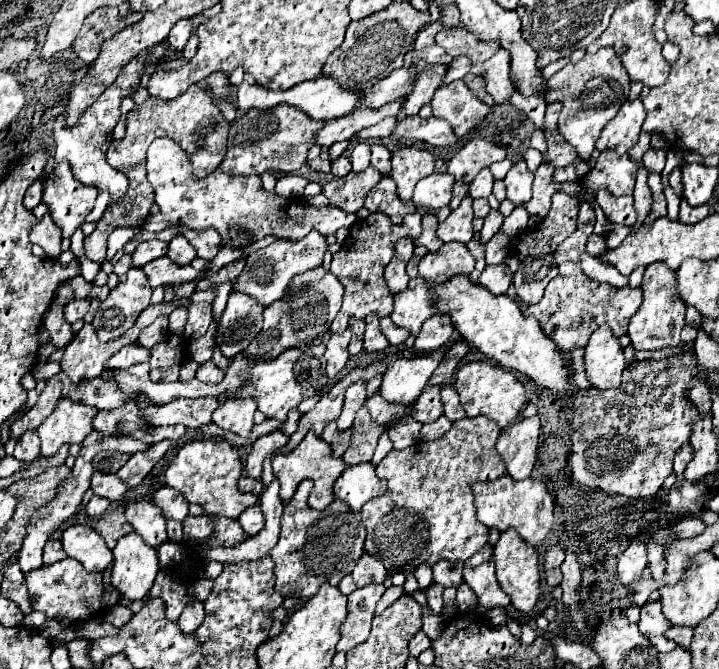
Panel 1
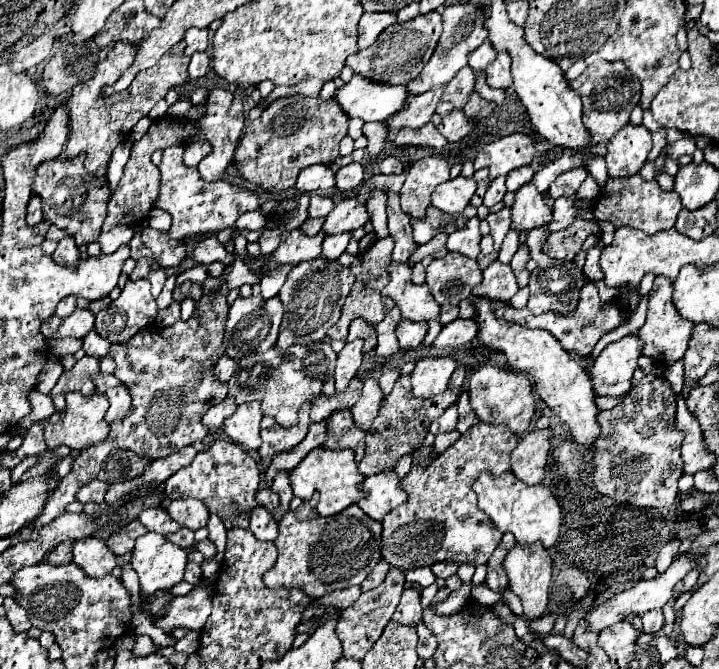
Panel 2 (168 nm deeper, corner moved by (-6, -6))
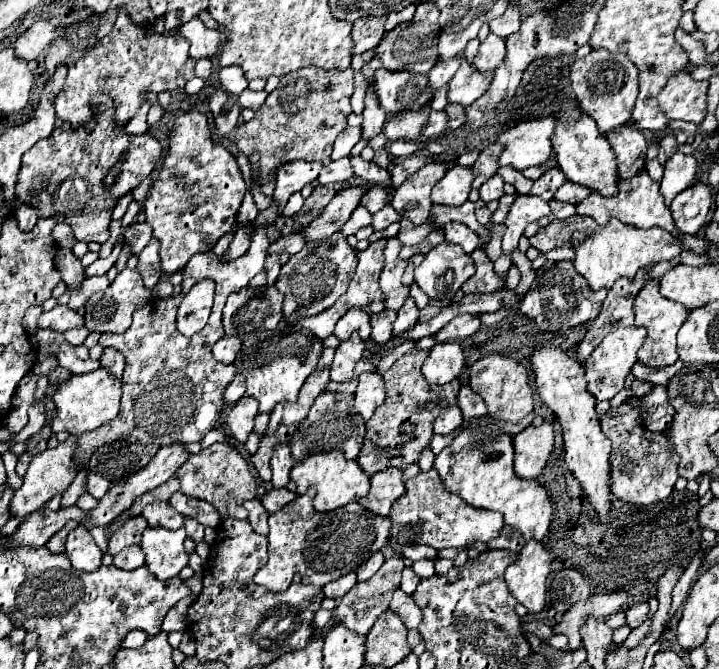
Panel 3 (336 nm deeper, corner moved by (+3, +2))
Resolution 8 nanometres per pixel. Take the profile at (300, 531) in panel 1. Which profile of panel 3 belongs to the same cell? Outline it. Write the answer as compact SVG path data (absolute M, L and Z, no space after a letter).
M297 496L293 502L269 516L269 560L263 568L257 570L255 582L265 586L269 592L283 592L291 584L291 578L295 574L301 574L303 584L325 586L327 582L337 580L343 574L355 572L371 554L379 552L381 546L387 542L387 526L391 526L389 518L373 514L357 502L349 502L347 506L331 512L315 512L311 502L301 502L301 496Z

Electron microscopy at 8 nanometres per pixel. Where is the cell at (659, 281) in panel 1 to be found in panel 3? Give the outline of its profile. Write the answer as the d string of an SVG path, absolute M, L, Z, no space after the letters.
M647 280L645 286L635 296L635 324L647 328L647 338L639 348L639 362L647 366L667 366L677 360L677 330L687 318L683 304L667 300L659 294L659 280Z

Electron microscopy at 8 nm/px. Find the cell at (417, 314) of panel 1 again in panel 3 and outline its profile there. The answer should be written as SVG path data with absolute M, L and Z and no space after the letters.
M389 238L383 250L385 268L379 276L379 286L381 286L381 292L385 294L385 308L391 308L391 310L399 310L403 302L409 298L409 290L411 290L401 282L405 260L399 258L399 250L401 250L401 242L397 238Z

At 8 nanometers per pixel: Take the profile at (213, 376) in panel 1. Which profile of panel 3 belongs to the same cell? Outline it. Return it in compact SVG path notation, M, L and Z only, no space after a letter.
M223 336L215 346L213 346L213 356L223 362L223 364L231 364L237 356L241 348L241 340L239 338L231 338L231 336Z

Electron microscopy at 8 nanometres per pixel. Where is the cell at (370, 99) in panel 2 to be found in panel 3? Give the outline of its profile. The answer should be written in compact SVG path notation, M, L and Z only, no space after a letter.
M379 68L373 78L373 92L379 100L379 108L385 112L419 110L431 100L431 90L427 90L425 74L411 72L389 72Z

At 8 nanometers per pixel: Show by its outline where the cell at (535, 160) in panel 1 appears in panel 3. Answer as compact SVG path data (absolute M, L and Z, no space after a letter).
M547 260L539 270L535 270L535 280L531 284L531 290L527 290L527 294L523 296L519 312L529 322L535 322L541 330L559 332L559 330L567 330L567 328L595 320L605 296L607 296L607 290L605 288L591 290L587 280L581 274L577 274L571 262Z

